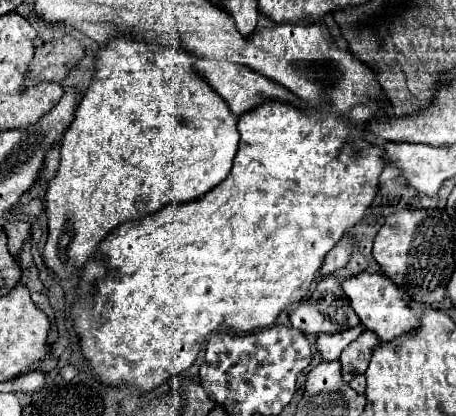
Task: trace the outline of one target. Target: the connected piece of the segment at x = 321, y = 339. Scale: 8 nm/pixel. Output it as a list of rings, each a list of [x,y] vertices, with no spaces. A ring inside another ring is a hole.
[[[353,327],[351,331],[341,331],[339,335],[319,335],[317,337],[317,351],[321,353],[323,361],[337,361],[343,349],[359,337],[363,327]]]

